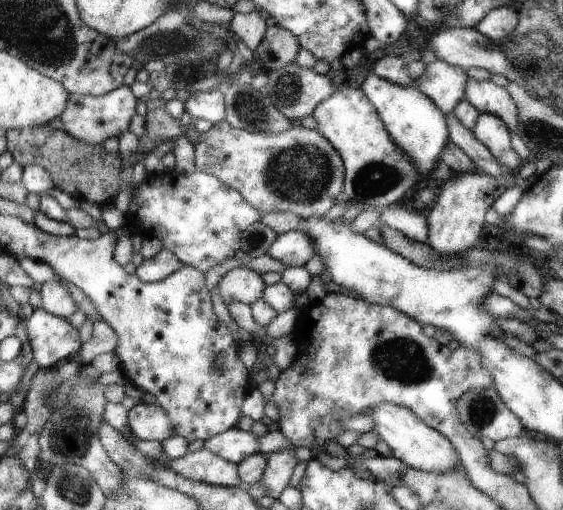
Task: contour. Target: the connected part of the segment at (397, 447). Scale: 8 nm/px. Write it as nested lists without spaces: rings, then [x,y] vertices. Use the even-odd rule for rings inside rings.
[[[387,402],[377,404],[367,414],[373,416],[374,430],[391,449],[393,457],[401,460],[406,466],[424,472],[448,472],[453,468],[461,468],[462,460],[449,438],[443,436],[437,429],[430,428],[417,413],[414,413],[413,409]]]

